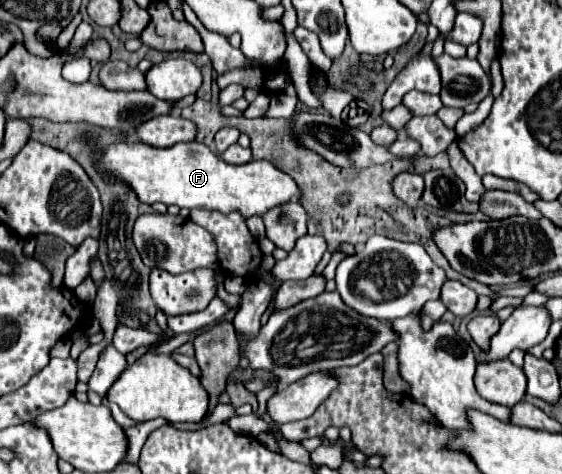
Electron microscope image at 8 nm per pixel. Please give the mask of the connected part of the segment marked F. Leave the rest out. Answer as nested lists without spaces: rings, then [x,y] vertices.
[[[118,143],[110,145],[100,157],[98,169],[102,173],[114,173],[122,177],[136,191],[142,203],[166,203],[186,209],[208,209],[220,211],[224,215],[240,211],[244,219],[252,215],[264,215],[272,207],[300,201],[300,189],[290,175],[274,169],[268,161],[248,161],[244,165],[228,165],[216,153],[212,153],[204,143],[178,143],[166,149],[156,149],[152,145]]]

